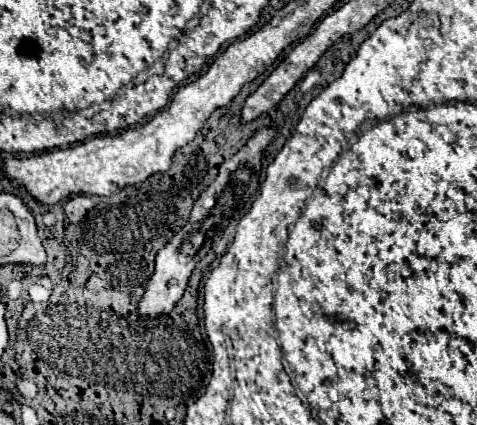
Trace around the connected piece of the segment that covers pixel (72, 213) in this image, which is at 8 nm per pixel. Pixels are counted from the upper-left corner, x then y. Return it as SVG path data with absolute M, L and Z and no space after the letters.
M78 194L78 196L72 196L72 198L66 202L64 212L66 212L66 216L68 216L70 222L80 222L80 220L86 216L86 212L92 210L94 206L96 206L96 204L94 204L94 200L92 200L90 196Z

